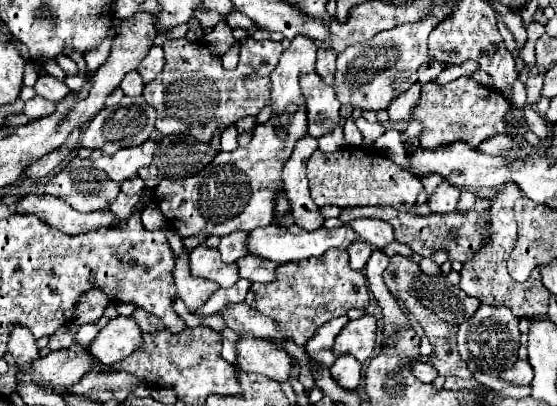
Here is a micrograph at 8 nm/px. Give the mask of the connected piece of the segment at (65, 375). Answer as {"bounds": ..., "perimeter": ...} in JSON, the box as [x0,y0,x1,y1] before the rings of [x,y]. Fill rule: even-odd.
{"bounds":[18,343,92,387],"perimeter":[[[74,343],[68,349],[52,351],[46,357],[34,361],[32,371],[18,371],[18,379],[24,383],[36,383],[40,387],[70,387],[78,383],[92,367],[92,355],[88,347]]]}

